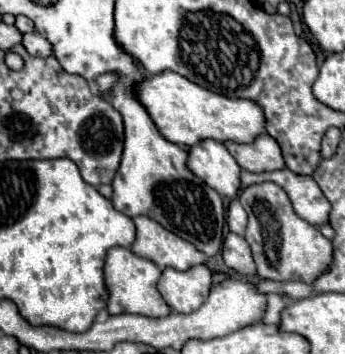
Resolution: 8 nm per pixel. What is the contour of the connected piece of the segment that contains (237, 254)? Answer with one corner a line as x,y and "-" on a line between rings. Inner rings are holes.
229,232
223,244
223,260
229,268
239,272
241,276
255,276
255,262
251,258
251,248
245,238

